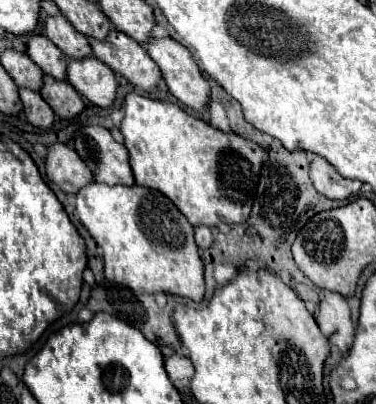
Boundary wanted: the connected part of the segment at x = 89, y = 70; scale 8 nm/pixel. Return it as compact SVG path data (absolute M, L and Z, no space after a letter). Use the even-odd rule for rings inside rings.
M88 56L80 60L70 60L68 82L92 104L100 108L110 108L116 100L116 74L98 58Z

